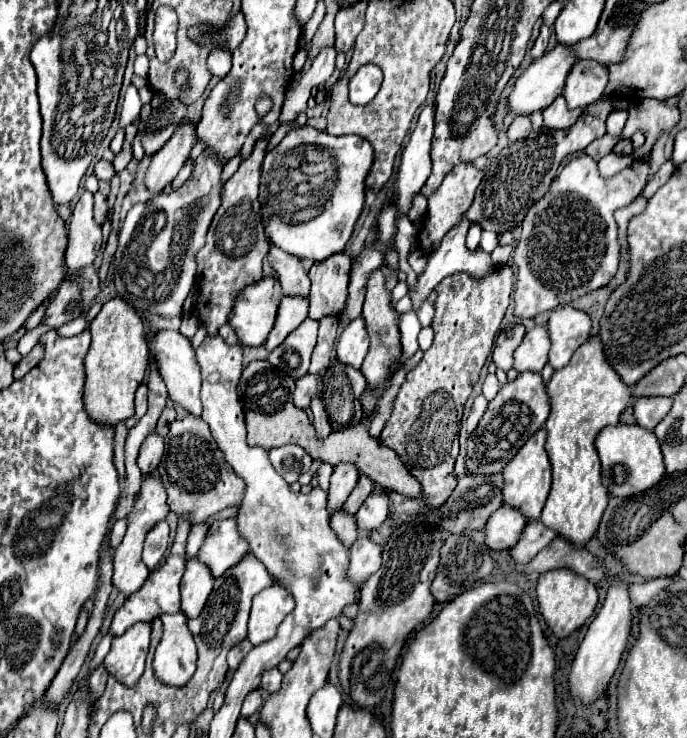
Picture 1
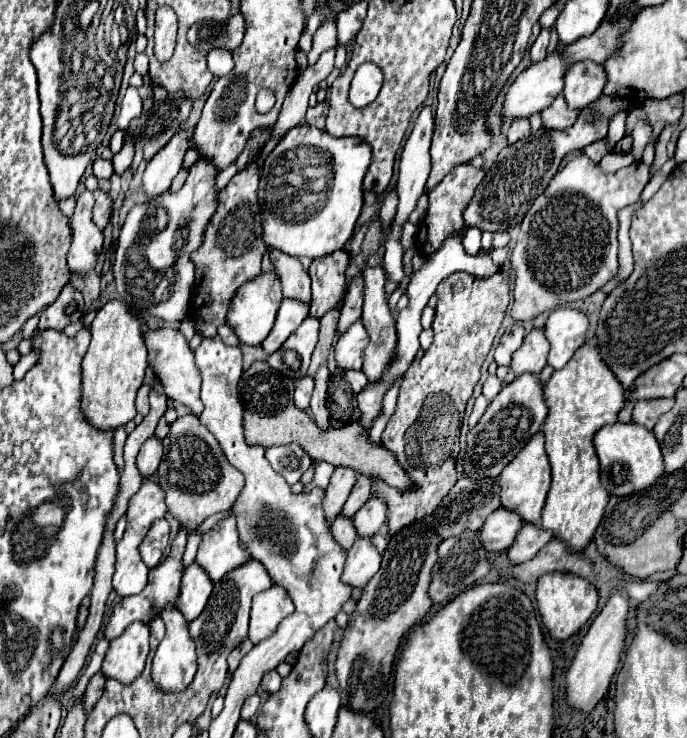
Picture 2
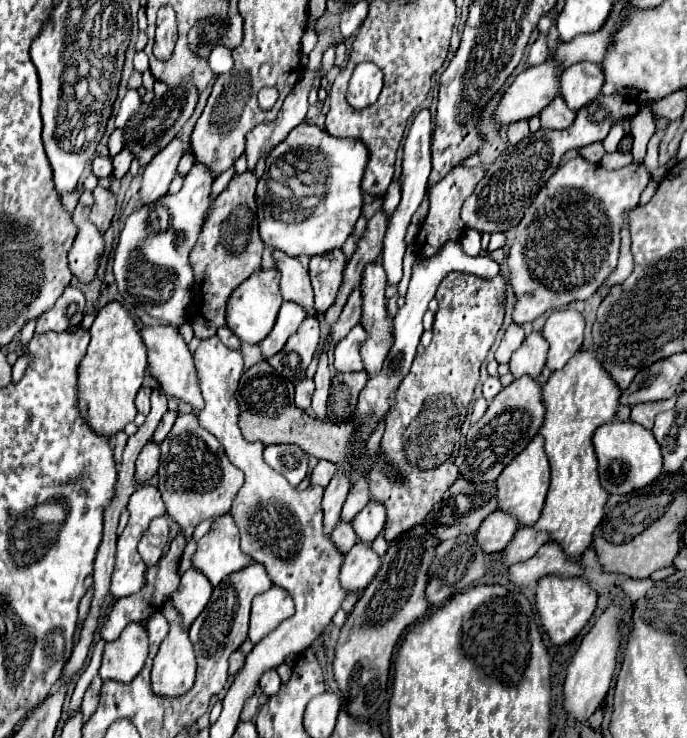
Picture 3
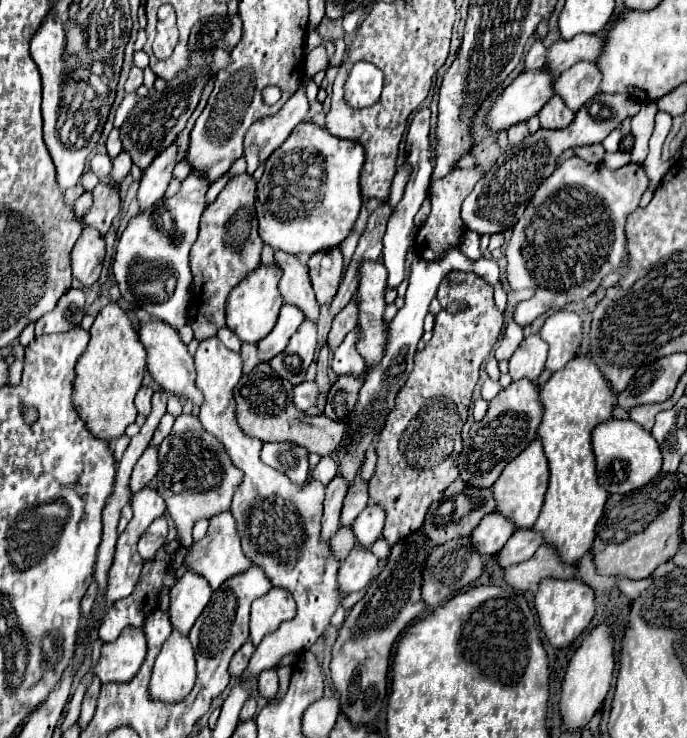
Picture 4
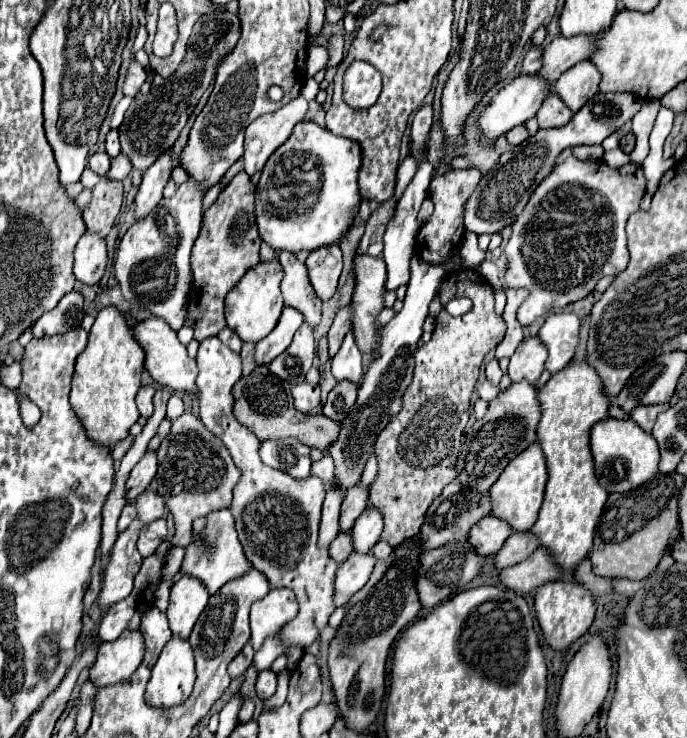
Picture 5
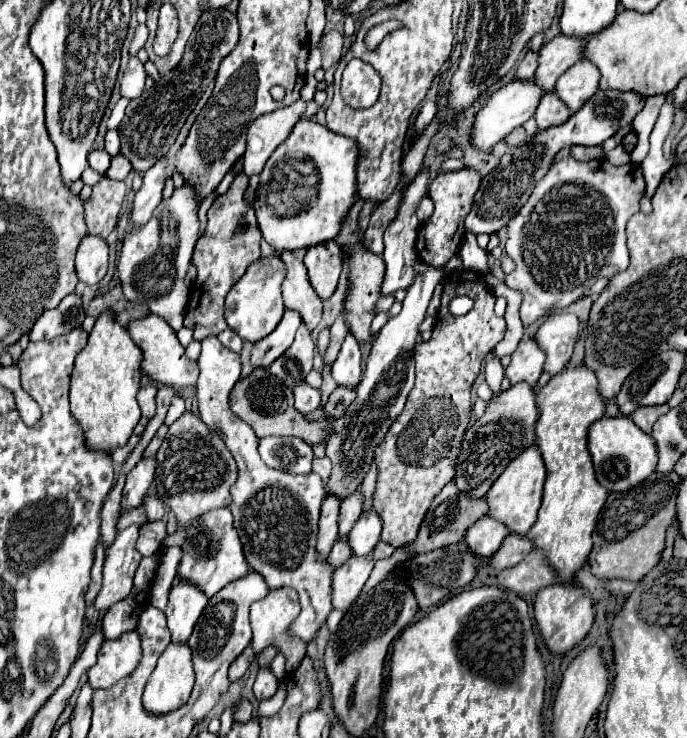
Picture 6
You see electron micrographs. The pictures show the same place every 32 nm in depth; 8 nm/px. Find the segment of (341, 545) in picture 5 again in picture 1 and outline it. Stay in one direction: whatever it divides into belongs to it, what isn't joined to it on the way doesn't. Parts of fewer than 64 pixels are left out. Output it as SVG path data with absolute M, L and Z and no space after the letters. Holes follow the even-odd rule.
M344 510L340 512L334 512L332 514L332 530L336 532L336 536L340 536L340 542L350 548L354 544L354 540L358 538L358 526L356 526L356 520L354 516L348 516Z

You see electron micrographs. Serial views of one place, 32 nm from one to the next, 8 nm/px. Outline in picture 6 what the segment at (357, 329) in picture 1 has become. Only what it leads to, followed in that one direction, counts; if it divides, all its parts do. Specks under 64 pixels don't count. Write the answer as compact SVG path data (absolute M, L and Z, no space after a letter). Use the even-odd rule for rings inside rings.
M352 334L346 336L336 362L332 364L332 378L338 386L354 388L362 380L362 354Z

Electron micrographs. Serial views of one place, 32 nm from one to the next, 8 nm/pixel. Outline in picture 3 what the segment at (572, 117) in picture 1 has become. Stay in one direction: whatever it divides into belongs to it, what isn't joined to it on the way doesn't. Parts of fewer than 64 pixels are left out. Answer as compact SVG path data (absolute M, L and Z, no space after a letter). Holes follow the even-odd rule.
M556 96L556 98L540 112L542 128L562 130L562 128L568 128L568 126L574 122L574 118L576 118L576 112L566 106L566 102L562 100L562 96Z

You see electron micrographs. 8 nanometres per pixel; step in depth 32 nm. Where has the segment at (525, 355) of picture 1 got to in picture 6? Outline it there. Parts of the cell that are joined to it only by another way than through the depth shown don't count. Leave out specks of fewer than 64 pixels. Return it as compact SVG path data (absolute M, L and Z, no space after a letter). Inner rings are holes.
M526 338L518 344L516 352L512 352L512 360L506 368L506 378L510 380L510 384L526 382L534 388L542 374L544 360L546 354L538 348L538 344L532 338Z

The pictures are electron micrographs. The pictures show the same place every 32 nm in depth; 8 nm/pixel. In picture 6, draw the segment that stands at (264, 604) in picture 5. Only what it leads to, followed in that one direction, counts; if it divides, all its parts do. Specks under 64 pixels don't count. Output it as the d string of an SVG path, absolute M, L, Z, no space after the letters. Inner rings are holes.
M278 588L278 590L270 590L262 600L254 602L250 608L250 624L252 624L252 646L256 652L264 650L266 644L276 644L276 648L280 648L280 652L286 656L286 672L288 674L294 672L301 661L307 655L308 644L304 640L296 640L296 636L290 634L290 626L292 620L300 614L300 602L298 596L292 588Z

